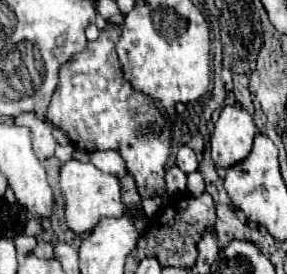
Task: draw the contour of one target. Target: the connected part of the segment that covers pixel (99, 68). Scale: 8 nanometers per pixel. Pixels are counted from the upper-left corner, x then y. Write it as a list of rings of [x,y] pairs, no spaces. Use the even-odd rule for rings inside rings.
[[[108,23],[108,27],[104,31],[100,31],[100,37],[96,41],[88,43],[82,53],[76,53],[74,57],[70,57],[68,63],[64,63],[60,67],[60,83],[52,95],[52,101],[48,107],[48,119],[52,121],[52,125],[56,125],[58,129],[62,129],[68,135],[68,139],[72,141],[72,145],[78,151],[86,151],[86,153],[92,153],[96,149],[118,151],[122,155],[122,159],[126,161],[128,173],[136,181],[140,197],[148,199],[148,197],[156,197],[156,195],[164,193],[164,189],[166,189],[164,167],[170,157],[172,121],[162,117],[162,113],[152,105],[152,101],[148,101],[148,97],[144,97],[142,93],[136,93],[124,81],[124,77],[120,73],[120,63],[118,63],[118,57],[114,51],[116,35],[120,35],[120,31],[122,31],[120,25]]]

